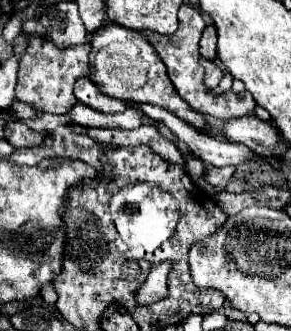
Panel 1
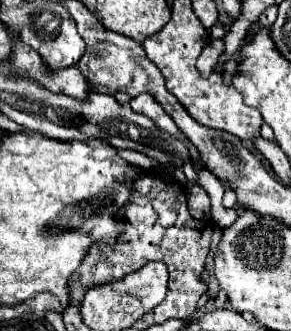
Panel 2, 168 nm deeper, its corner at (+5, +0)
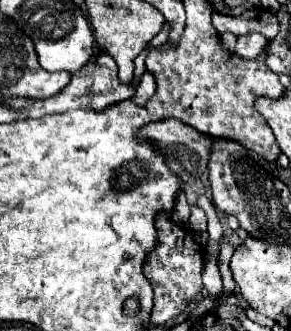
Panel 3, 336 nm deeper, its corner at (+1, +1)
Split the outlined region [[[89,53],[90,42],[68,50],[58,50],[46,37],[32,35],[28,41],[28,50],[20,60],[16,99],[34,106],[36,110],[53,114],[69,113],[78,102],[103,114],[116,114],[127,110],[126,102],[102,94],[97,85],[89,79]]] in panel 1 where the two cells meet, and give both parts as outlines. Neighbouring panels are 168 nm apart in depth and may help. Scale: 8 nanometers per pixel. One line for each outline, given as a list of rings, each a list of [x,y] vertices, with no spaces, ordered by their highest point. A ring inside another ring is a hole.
[[[32,35],[28,41],[28,50],[20,60],[16,99],[24,101],[36,110],[53,114],[69,113],[77,104],[74,85],[80,77],[88,77],[90,42],[73,46],[68,50],[58,50],[46,37]]]
[[[80,77],[74,85],[74,94],[77,102],[103,114],[116,114],[127,110],[127,103],[109,98],[99,91],[97,85],[88,77]]]

